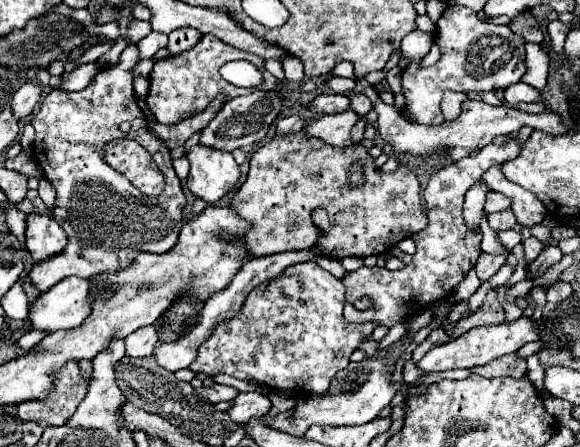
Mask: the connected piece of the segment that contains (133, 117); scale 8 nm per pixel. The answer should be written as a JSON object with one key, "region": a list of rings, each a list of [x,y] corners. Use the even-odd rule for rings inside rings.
{"region":[[[127,45],[121,53],[119,63],[101,69],[95,79],[83,91],[51,91],[39,113],[33,117],[35,127],[33,155],[41,165],[45,177],[55,187],[57,199],[53,207],[55,221],[67,233],[67,245],[63,253],[35,263],[27,273],[27,281],[45,293],[65,277],[91,277],[101,271],[115,271],[129,265],[139,253],[165,253],[169,251],[183,225],[183,209],[187,199],[181,189],[181,179],[175,175],[171,165],[171,151],[159,137],[147,131],[145,113],[139,109],[133,91],[133,67],[139,61],[137,45]],[[93,115],[101,115],[95,123],[97,137],[101,141],[127,137],[143,145],[153,153],[155,163],[163,169],[165,191],[159,197],[149,195],[125,195],[125,191],[109,191],[109,183],[101,181],[77,181],[77,161],[93,163]],[[129,123],[129,131],[121,131],[121,125]]]}

